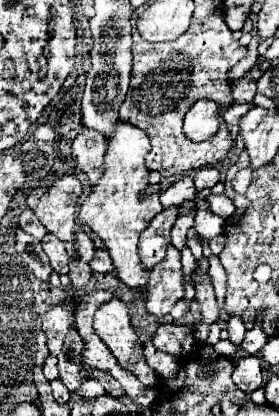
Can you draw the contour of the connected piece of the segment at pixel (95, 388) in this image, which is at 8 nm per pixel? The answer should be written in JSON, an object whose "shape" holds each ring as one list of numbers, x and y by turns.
{"shape":[[85,381,75,393,79,393,81,397,97,397,97,395,101,395,101,385,97,383,97,381]]}

